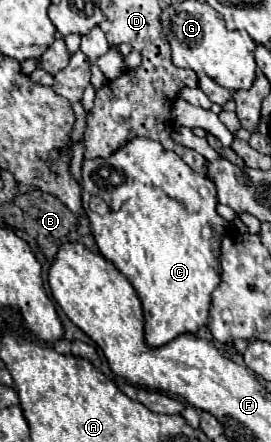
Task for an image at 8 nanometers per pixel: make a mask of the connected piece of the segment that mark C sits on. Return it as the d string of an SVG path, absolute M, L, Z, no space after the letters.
M146 137L130 139L110 159L84 161L82 209L90 219L100 253L116 265L138 293L146 321L146 343L150 347L166 345L182 333L196 333L208 323L210 293L220 283L220 239L228 227L216 213L216 205L216 187L208 177L192 171L174 151L166 151L158 141Z

